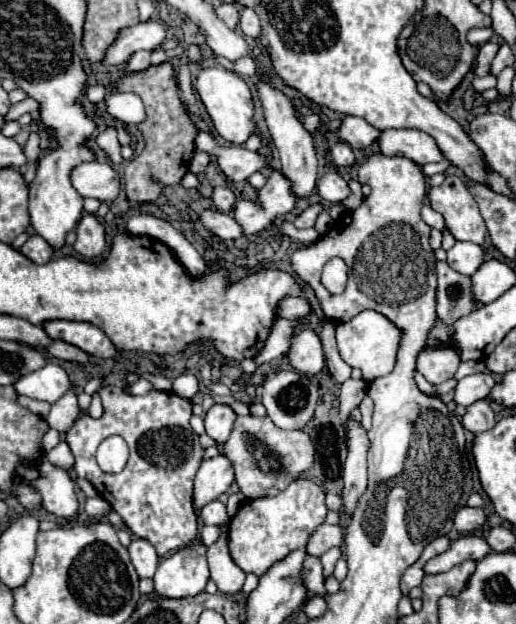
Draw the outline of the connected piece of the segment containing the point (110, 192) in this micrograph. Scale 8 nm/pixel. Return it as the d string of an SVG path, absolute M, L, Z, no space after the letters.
M82 162L70 172L70 180L82 198L110 202L120 192L120 178L106 162Z

